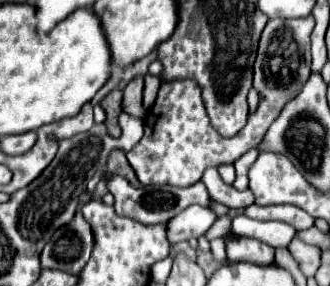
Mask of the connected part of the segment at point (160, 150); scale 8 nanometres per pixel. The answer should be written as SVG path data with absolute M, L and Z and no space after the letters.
M313 17L303 19L269 19L257 49L255 77L259 81L259 109L249 117L245 129L233 139L221 137L209 123L209 117L201 99L201 89L191 79L161 83L155 105L145 117L143 139L127 153L127 159L141 185L175 185L187 187L201 179L207 167L217 167L221 163L233 163L249 149L257 147L275 121L279 111L287 101L291 101L305 85L311 73L311 29Z

